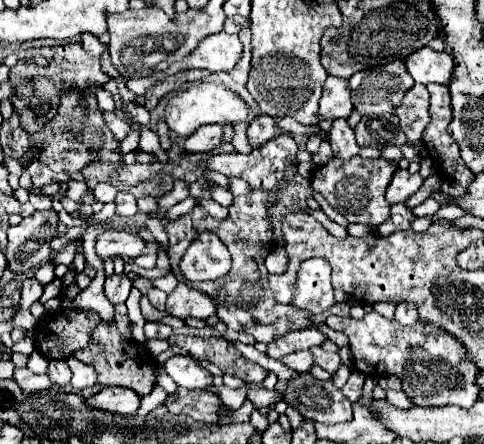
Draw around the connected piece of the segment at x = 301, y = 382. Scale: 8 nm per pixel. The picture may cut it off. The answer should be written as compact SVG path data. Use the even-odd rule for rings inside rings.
M310 372L298 374L292 382L288 382L284 402L292 408L296 406L304 418L314 422L338 424L352 420L352 406L348 398L344 398L340 390L332 386L332 380L322 382Z

